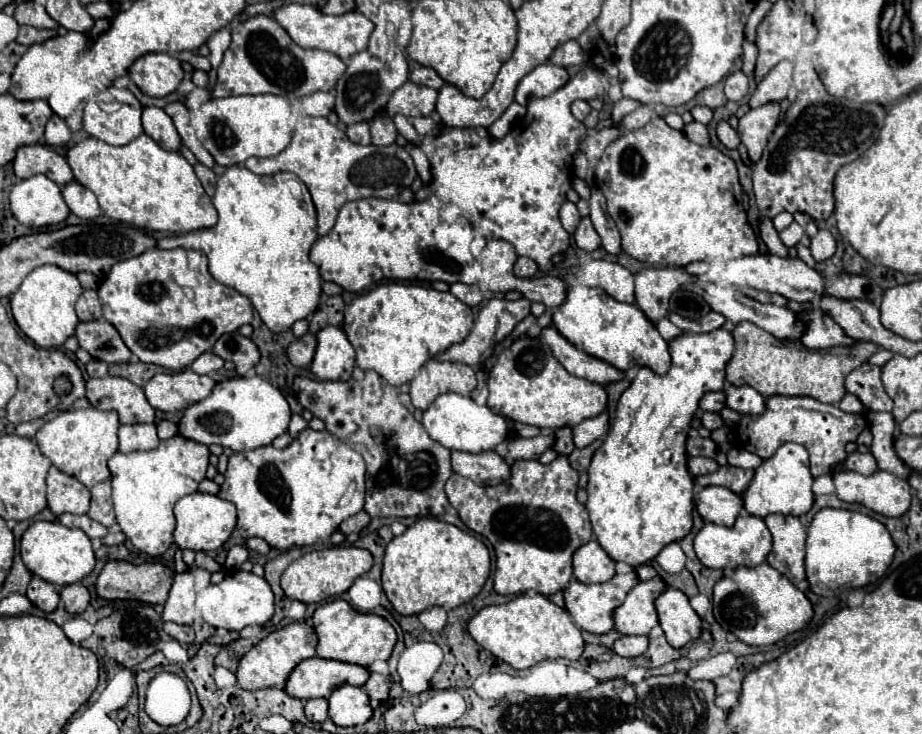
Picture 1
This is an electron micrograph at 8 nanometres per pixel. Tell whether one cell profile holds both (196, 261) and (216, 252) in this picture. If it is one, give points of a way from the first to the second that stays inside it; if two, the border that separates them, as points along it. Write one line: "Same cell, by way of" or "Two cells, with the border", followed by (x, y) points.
Two cells, with the border (156, 247), (160, 249), (185, 247), (204, 252), (208, 258), (208, 269), (211, 276), (221, 284), (234, 288), (237, 292), (247, 296), (255, 312)

